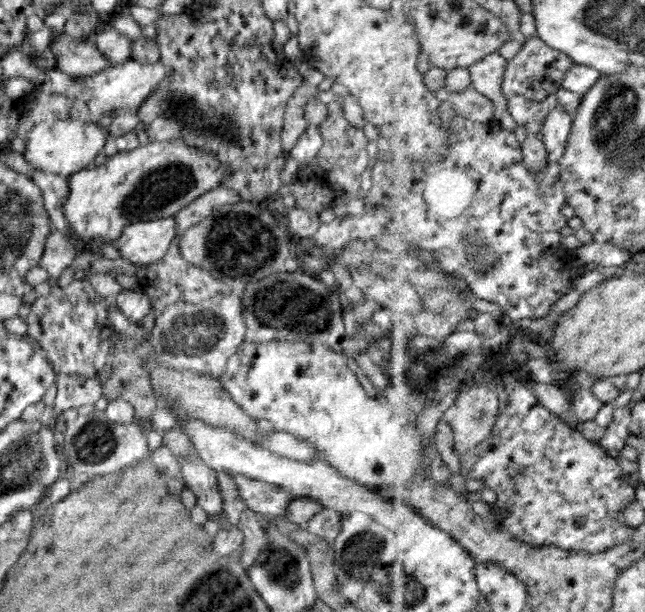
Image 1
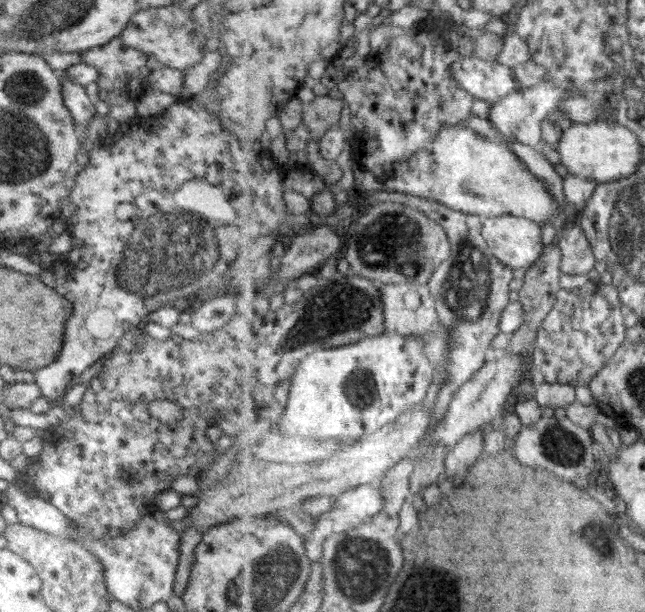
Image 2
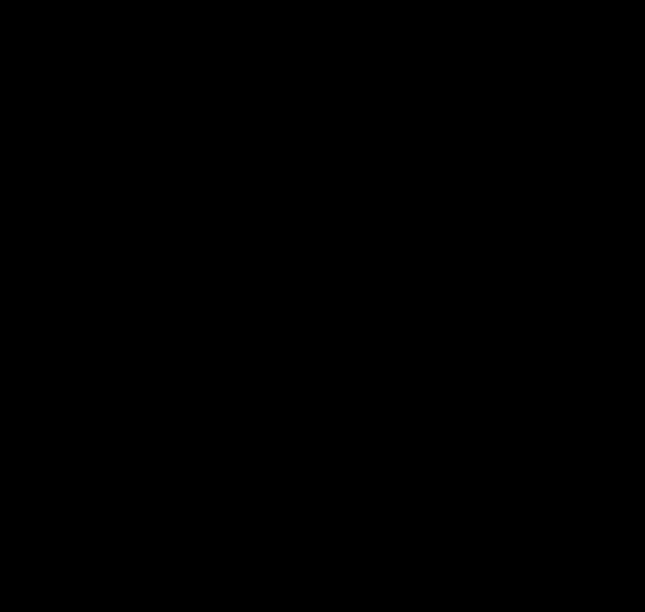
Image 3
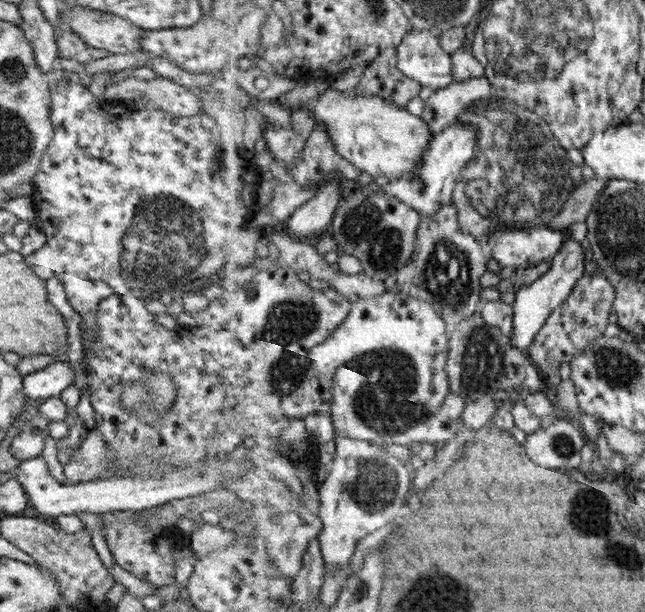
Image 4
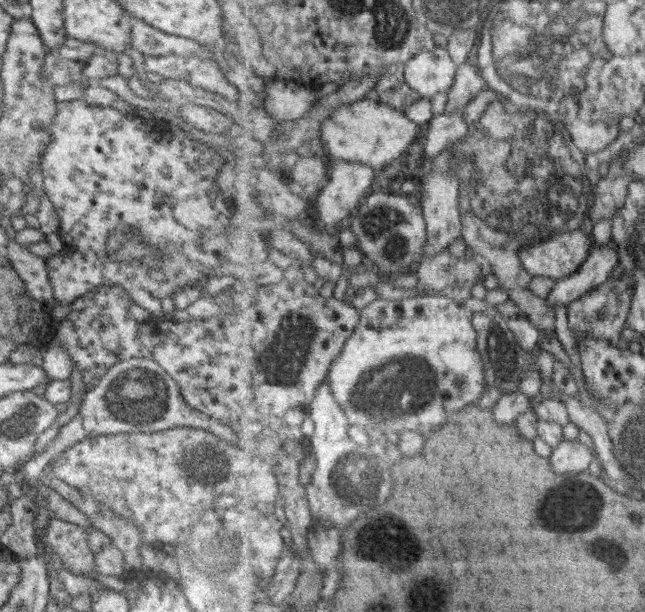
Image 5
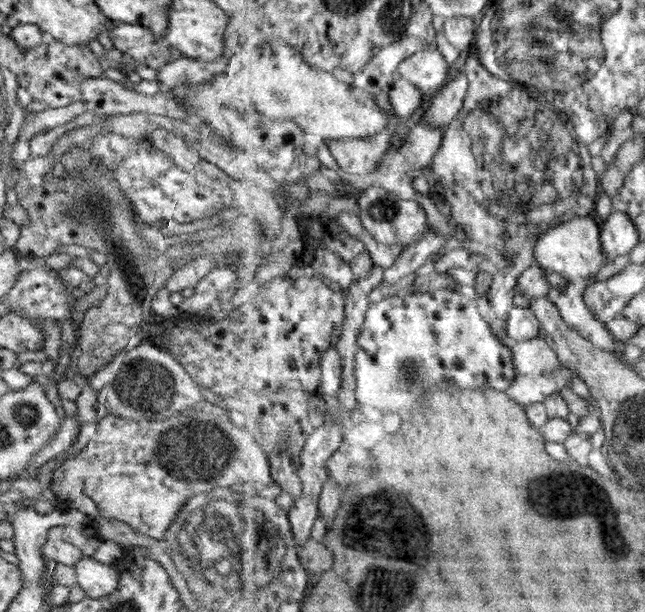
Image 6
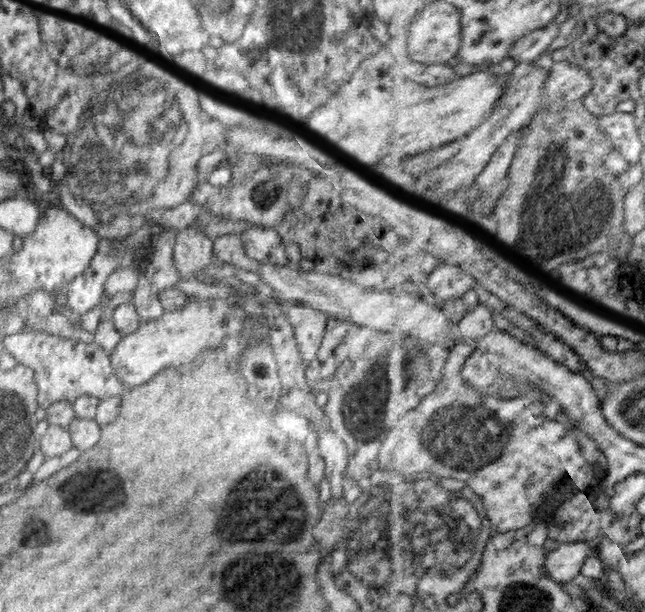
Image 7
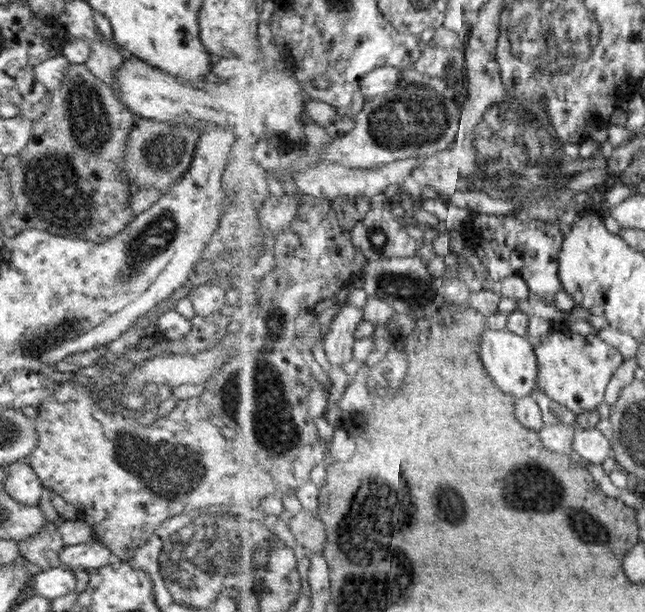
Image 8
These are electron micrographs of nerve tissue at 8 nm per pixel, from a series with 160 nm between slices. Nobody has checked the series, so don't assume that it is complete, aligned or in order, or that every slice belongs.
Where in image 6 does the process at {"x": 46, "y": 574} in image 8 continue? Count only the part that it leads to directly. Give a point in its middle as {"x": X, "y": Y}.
{"x": 95, "y": 580}

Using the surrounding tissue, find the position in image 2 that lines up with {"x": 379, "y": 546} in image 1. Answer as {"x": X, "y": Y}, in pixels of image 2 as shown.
{"x": 265, "y": 546}

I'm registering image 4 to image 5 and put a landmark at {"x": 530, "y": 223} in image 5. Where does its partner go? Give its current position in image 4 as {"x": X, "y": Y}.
{"x": 515, "y": 217}

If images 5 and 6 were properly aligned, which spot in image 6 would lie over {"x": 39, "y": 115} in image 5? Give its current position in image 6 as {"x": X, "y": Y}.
{"x": 36, "y": 125}

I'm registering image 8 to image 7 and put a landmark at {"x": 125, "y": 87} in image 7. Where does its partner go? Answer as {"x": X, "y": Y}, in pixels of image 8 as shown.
{"x": 520, "y": 98}

